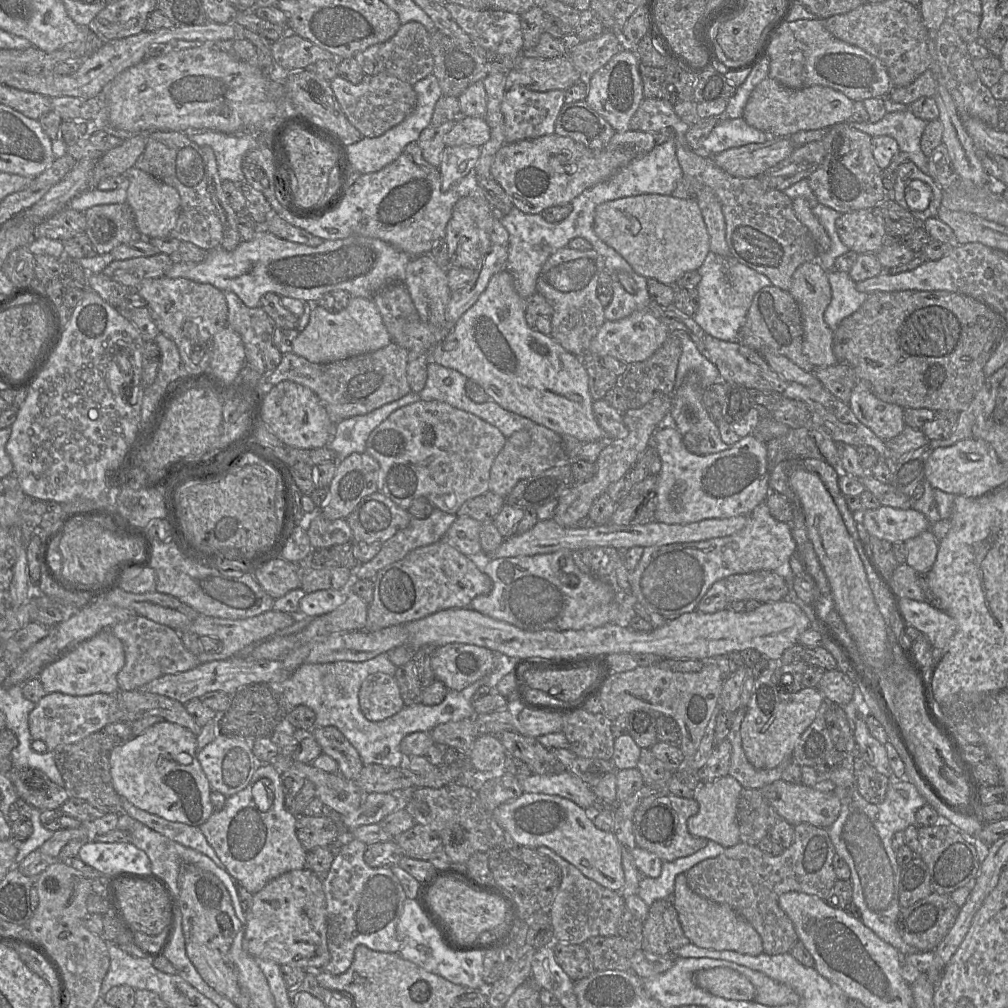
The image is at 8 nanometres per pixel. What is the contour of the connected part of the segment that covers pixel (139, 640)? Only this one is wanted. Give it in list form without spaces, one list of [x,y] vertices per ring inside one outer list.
[[[137,616],[120,622],[110,631],[121,640],[124,648],[125,664],[117,675],[121,690],[134,691],[156,678],[185,672],[199,665],[198,656],[186,649],[178,631],[146,617]]]

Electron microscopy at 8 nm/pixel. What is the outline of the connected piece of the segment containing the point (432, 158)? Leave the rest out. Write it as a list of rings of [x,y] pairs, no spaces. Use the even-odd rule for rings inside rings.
[[[460,112],[457,120],[448,121],[439,126],[430,124],[421,132],[417,142],[422,150],[424,159],[429,164],[437,168],[440,167],[442,154],[446,147],[444,137],[454,127],[456,122],[462,118],[463,115]]]

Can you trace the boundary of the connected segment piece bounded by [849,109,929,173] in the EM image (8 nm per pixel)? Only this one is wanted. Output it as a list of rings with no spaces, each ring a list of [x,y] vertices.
[[[910,109],[888,111],[880,121],[874,123],[849,121],[852,127],[871,137],[890,136],[894,138],[899,150],[907,153],[909,160],[925,173],[928,173],[929,157],[921,149],[921,137],[927,123],[916,117]]]

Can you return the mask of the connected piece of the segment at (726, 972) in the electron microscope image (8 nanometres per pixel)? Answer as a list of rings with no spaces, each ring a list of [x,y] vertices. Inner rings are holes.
[[[727,967],[699,970],[692,976],[699,988],[730,1000],[754,1001],[756,990],[740,972]]]

